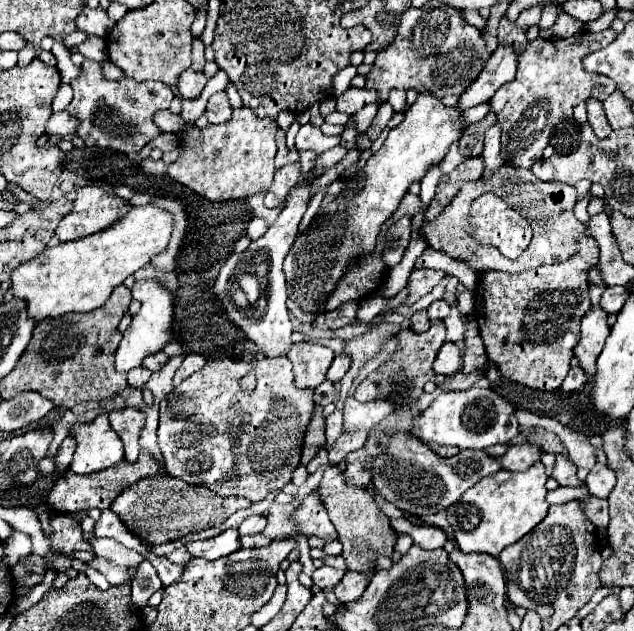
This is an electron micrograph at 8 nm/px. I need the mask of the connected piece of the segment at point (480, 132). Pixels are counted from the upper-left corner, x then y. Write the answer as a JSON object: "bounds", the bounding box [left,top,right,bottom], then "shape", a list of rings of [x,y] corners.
{"bounds":[458,112,496,158],"shape":[[[488,112],[488,116],[476,124],[470,124],[462,138],[458,140],[460,144],[460,154],[466,156],[466,158],[472,158],[472,156],[480,156],[482,154],[482,142],[484,142],[484,132],[496,124],[496,114],[494,112]]]}

